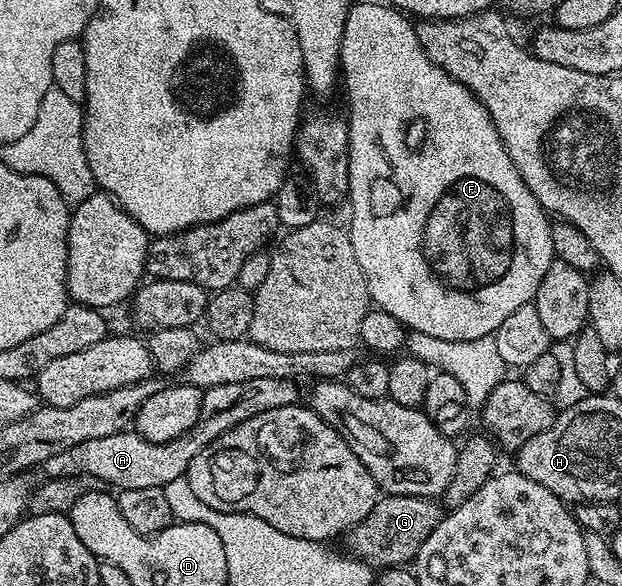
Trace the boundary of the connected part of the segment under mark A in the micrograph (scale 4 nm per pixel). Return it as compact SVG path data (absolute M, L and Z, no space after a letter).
M288 378L253 379L244 383L227 383L212 387L202 394L200 415L184 435L168 443L152 443L136 431L125 431L98 439L87 439L52 455L44 464L47 478L62 476L95 476L103 486L115 485L115 490L132 487L165 489L168 483L186 476L188 467L204 447L208 447L222 433L240 423L280 407L299 404L297 384Z

